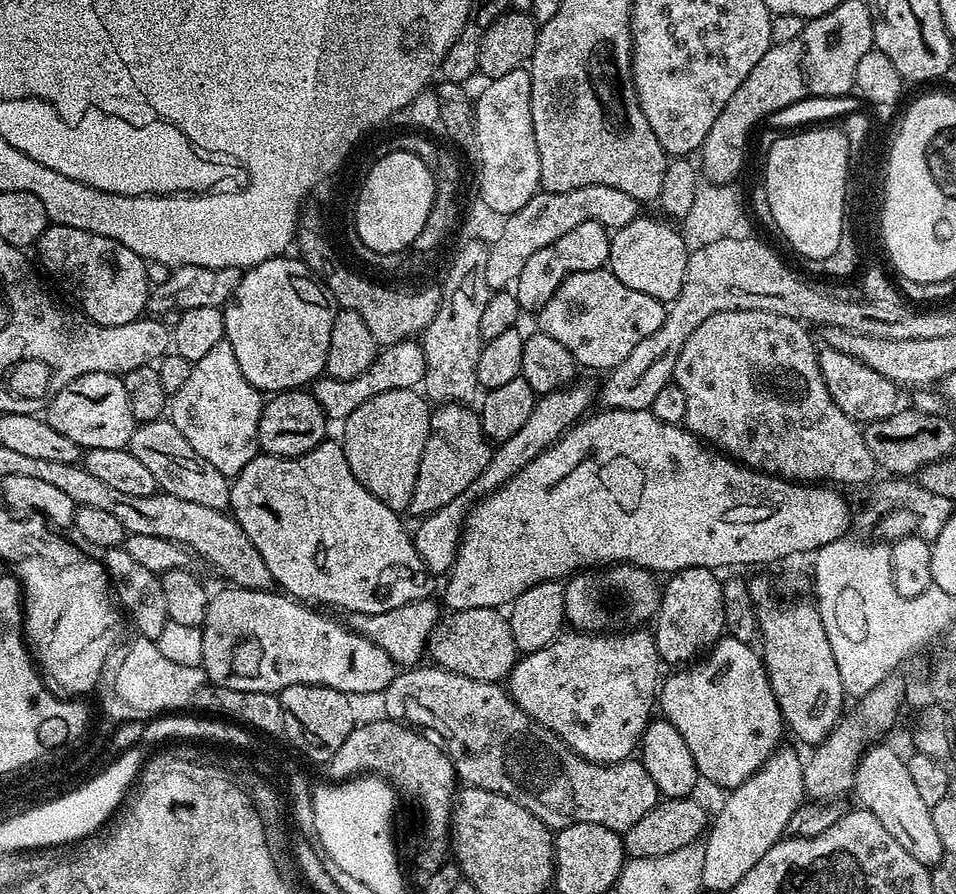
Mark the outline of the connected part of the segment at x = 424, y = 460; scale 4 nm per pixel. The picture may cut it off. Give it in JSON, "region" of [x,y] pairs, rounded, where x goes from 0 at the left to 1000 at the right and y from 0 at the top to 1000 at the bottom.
{"region":[[[464,450],[457,455],[460,457],[452,461],[450,485],[437,517],[437,535],[426,567],[426,572],[432,573],[435,579],[446,578],[475,562],[475,557],[486,554],[513,517],[516,498],[506,487],[501,460],[490,455],[494,454],[485,450]]]}

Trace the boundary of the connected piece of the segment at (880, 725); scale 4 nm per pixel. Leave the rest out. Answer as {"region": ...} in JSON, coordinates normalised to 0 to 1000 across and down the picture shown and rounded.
{"region":[[[930,758],[924,761],[922,765],[907,774],[906,777],[899,780],[896,784],[897,792],[891,796],[886,795],[878,809],[874,810],[865,826],[855,833],[848,841],[847,848],[843,848],[840,853],[840,877],[842,889],[854,897],[870,897],[877,894],[881,888],[890,887],[894,880],[895,859],[900,855],[900,849],[923,821],[927,820],[935,810],[939,796],[946,785],[947,779],[950,779],[950,770],[945,760],[937,761],[938,758]]]}

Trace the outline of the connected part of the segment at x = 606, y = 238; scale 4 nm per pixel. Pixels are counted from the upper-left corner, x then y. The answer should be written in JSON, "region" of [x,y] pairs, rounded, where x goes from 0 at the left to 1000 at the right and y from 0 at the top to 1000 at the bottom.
{"region":[[[618,246],[609,248],[609,253],[600,253],[600,257],[588,262],[584,271],[575,271],[575,275],[567,275],[567,280],[559,280],[559,284],[550,289],[550,298],[546,298],[546,306],[542,306],[538,319],[545,346],[549,350],[564,350],[565,346],[571,342],[571,338],[575,338],[582,321],[593,309],[633,299],[636,294],[639,270],[637,256]]]}

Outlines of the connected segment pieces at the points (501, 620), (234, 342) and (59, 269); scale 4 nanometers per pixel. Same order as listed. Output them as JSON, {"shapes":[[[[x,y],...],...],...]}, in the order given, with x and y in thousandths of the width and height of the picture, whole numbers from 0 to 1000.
{"shapes":[[[[521,680],[470,683],[448,711],[446,729],[455,746],[508,764],[520,764],[535,756],[542,737],[531,689]]],[[[298,284],[268,295],[252,308],[245,329],[232,348],[234,351],[234,378],[245,390],[245,400],[253,409],[267,434],[276,441],[304,438],[317,435],[335,424],[341,416],[341,396],[345,391],[345,369],[349,365],[353,341],[343,330],[342,321],[326,308],[318,292]]],[[[51,249],[38,270],[36,282],[42,285],[41,299],[46,299],[84,339],[83,348],[98,361],[132,365],[132,360],[152,352],[157,326],[156,296],[136,275],[94,257],[82,257],[82,253]]]]}

